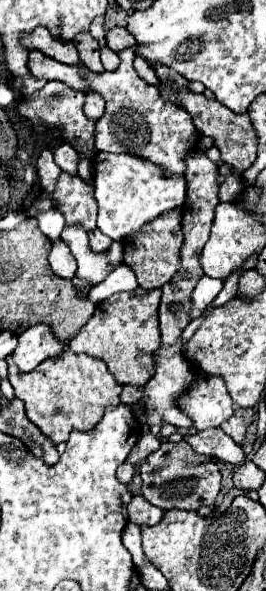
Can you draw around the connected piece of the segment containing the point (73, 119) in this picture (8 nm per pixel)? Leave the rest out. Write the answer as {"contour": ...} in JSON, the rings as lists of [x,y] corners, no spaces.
{"contour":[[[48,81],[44,85],[44,89],[36,91],[34,95],[30,95],[24,103],[20,103],[20,115],[24,115],[26,119],[30,119],[32,123],[42,121],[48,127],[62,127],[62,135],[68,143],[74,143],[74,147],[78,149],[78,153],[82,153],[84,157],[92,159],[96,155],[94,149],[94,121],[90,121],[84,115],[83,107],[85,102],[85,94],[81,91],[68,87],[61,81]]]}

